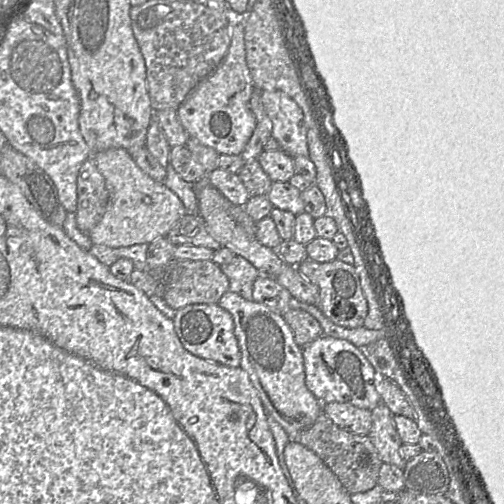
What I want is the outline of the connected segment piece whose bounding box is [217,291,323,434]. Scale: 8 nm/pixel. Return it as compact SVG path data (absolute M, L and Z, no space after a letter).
M231 291L224 293L217 304L233 317L234 333L241 353L240 367L258 391L266 416L270 414L287 434L297 434L312 426L323 412L323 403L305 384L302 348L295 342L283 316Z

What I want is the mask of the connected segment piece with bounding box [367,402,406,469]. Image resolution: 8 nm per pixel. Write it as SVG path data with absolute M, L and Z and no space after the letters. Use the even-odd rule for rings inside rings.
M383 402L378 404L371 410L372 427L367 436L375 446L382 462L403 469L406 460L399 454L399 448L403 442L394 425L393 416Z

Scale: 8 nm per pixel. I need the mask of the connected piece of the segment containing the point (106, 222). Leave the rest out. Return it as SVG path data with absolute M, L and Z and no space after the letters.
M112 148L98 152L92 157L105 178L109 193L104 216L89 232L93 244L111 248L149 244L159 237L166 237L174 224L187 213L179 197L164 183L157 182L144 173L129 151Z

